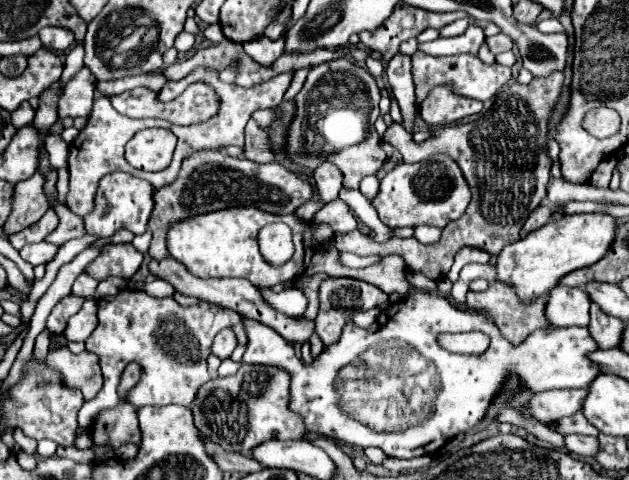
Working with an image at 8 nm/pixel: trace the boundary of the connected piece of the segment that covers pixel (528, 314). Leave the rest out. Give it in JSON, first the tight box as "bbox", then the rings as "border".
{"bbox":[466,283,548,345],"border":[[[492,283],[482,293],[468,291],[466,299],[466,305],[470,309],[484,309],[486,313],[490,313],[500,333],[512,345],[520,345],[534,329],[548,327],[548,321],[544,319],[544,303],[546,297],[540,299],[540,303],[524,305],[516,299],[512,287],[504,283]]]}

